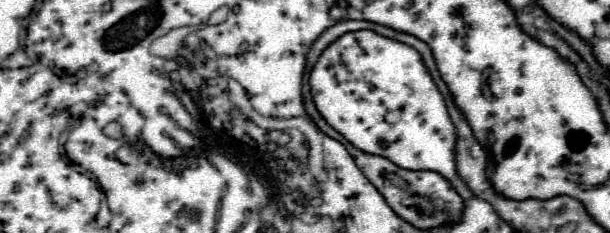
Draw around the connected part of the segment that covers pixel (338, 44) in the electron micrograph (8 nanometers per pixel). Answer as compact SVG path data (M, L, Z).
M372 30L348 32L322 52L310 74L310 90L324 120L358 150L384 156L406 170L434 170L444 178L448 174L458 174L454 158L456 128L448 116L438 86L424 66L422 56L412 46L380 36Z

